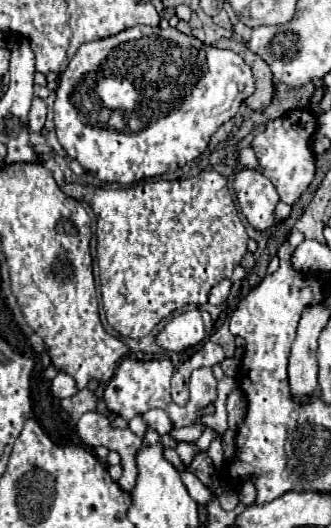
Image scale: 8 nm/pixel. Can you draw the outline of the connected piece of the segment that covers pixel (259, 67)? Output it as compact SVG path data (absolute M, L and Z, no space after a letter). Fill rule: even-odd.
M243 50L243 52L241 52L241 58L245 60L245 64L251 66L253 76L255 76L255 92L245 98L245 104L247 104L251 110L265 110L265 108L271 104L273 94L275 94L275 86L273 86L273 80L271 80L271 70L269 70L269 66L267 66L257 54L253 54L251 50Z

